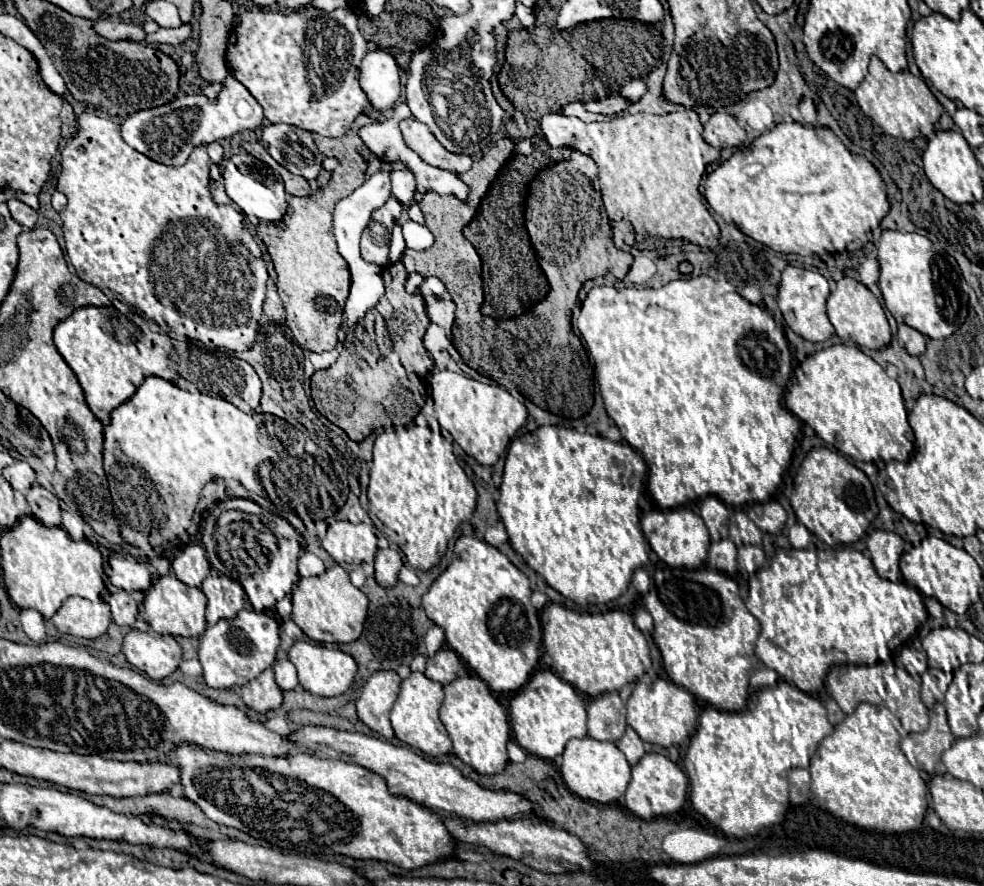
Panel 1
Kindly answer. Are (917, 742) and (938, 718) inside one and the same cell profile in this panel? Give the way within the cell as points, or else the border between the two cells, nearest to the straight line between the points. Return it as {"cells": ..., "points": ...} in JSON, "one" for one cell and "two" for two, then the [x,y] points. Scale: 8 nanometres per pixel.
{"cells":"one","points":[[922,739]]}

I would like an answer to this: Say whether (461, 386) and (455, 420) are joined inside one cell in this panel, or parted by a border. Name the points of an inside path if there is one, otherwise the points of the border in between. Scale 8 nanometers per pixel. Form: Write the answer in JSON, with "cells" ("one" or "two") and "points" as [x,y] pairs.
{"cells":"one","points":[[450,397],[458,418]]}

